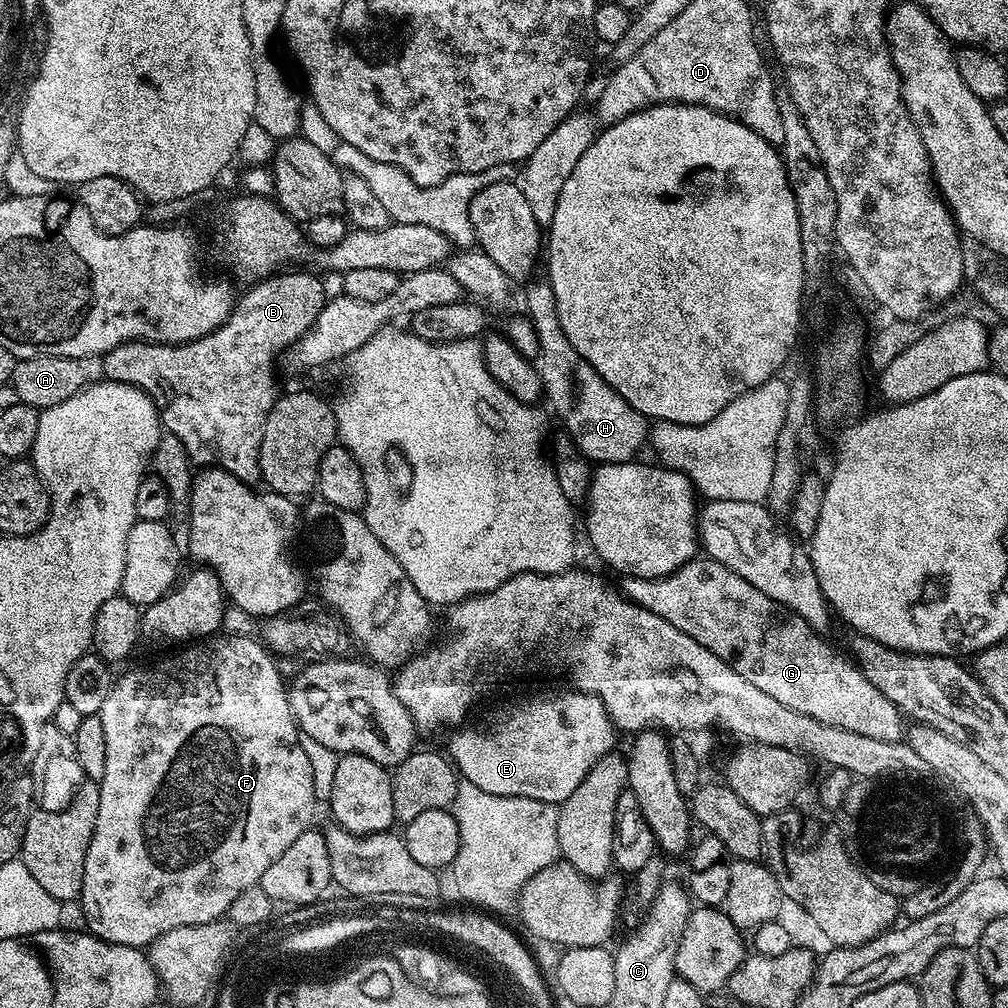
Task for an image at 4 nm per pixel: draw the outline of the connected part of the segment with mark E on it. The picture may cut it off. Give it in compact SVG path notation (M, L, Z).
M575 690L528 700L525 704L518 705L509 716L502 717L497 724L490 725L485 732L475 732L468 727L453 731L453 736L448 740L448 750L446 749L457 773L467 783L478 786L478 790L486 790L486 794L534 798L538 802L557 806L574 793L586 774L590 773L590 768L603 755L617 747L618 739L616 725L610 714L606 714L606 706L602 706L600 699L589 692Z

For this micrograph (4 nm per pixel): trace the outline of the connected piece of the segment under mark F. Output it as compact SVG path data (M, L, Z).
M227 634L213 635L173 652L176 652L173 656L164 656L145 668L132 668L125 676L117 675L98 714L106 740L106 766L99 782L98 822L86 850L78 905L84 911L87 931L91 935L137 950L153 944L160 935L180 926L221 919L230 910L234 898L238 898L242 890L260 884L262 874L266 874L266 870L270 870L270 866L274 866L278 858L286 854L287 848L297 841L300 834L313 827L312 815L318 807L314 794L314 774L310 774L310 762L300 741L302 733L288 701L286 680L279 674L273 653L259 639Z

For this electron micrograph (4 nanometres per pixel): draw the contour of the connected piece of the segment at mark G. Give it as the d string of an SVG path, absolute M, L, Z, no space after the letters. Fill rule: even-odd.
M694 558L668 576L657 580L626 576L619 582L619 591L624 593L627 600L633 600L638 606L658 614L658 618L666 618L666 622L670 622L670 626L678 626L682 634L690 634L694 642L706 646L710 654L714 654L738 674L742 674L746 682L758 686L758 690L782 702L782 706L790 706L790 710L798 710L798 714L806 714L826 726L850 730L854 734L862 734L865 738L899 740L905 735L906 724L901 712L892 705L890 698L886 698L886 694L882 694L882 690L875 688L864 677L864 673L855 663L846 656L839 656L827 644L828 640L812 630L802 617L772 601L722 562L709 558Z

